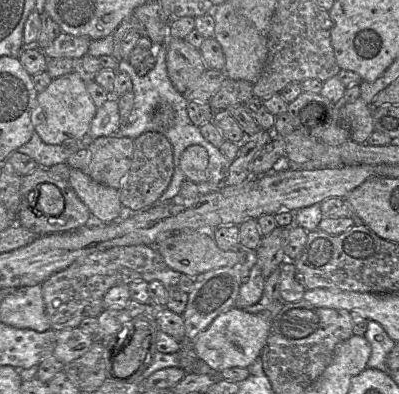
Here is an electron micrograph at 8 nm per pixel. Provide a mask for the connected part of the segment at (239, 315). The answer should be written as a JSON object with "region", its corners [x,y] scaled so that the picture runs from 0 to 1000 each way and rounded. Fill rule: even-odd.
{"region":[[[591,777],[544,802],[531,820],[489,858],[489,893],[541,944],[584,931],[627,929],[652,904],[682,822],[674,789],[622,794]]]}

